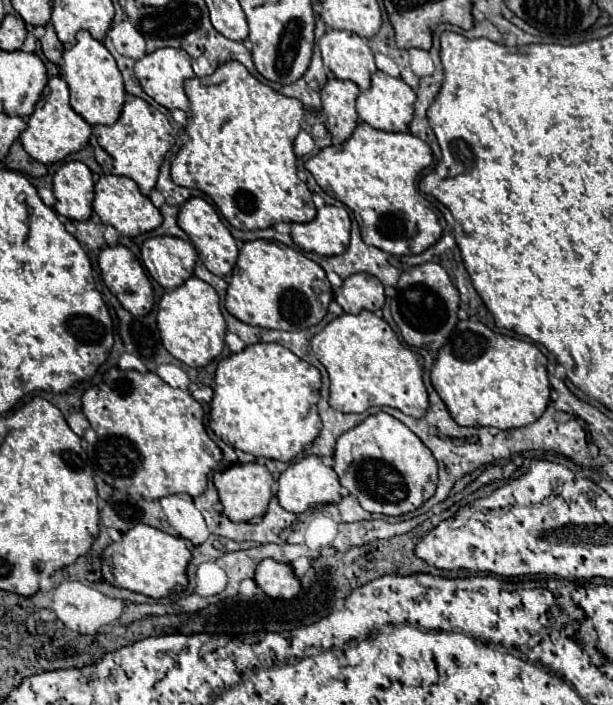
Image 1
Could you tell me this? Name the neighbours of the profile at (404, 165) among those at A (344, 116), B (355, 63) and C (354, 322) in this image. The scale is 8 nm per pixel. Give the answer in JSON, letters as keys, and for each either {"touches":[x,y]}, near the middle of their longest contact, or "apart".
{"A":{"touches":[348,138]},"B":"apart","C":"apart"}

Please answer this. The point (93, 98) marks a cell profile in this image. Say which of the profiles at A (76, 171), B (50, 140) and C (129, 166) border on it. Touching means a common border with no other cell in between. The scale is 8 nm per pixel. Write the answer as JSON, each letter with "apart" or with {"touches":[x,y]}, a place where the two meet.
{"A":"apart","B":{"touches":[70,104]},"C":{"touches":[116,120]}}

